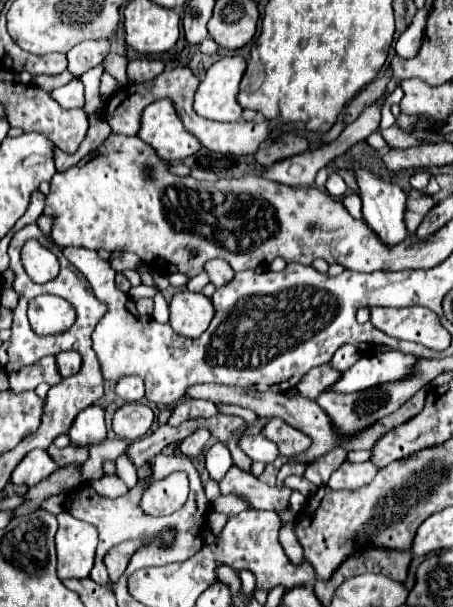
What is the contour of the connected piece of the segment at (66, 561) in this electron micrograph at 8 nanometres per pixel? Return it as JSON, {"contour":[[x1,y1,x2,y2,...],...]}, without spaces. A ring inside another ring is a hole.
{"contour":[[67,512,59,514,57,522,57,576,61,580,87,578,93,568,97,530,87,522,73,520,73,516]]}

